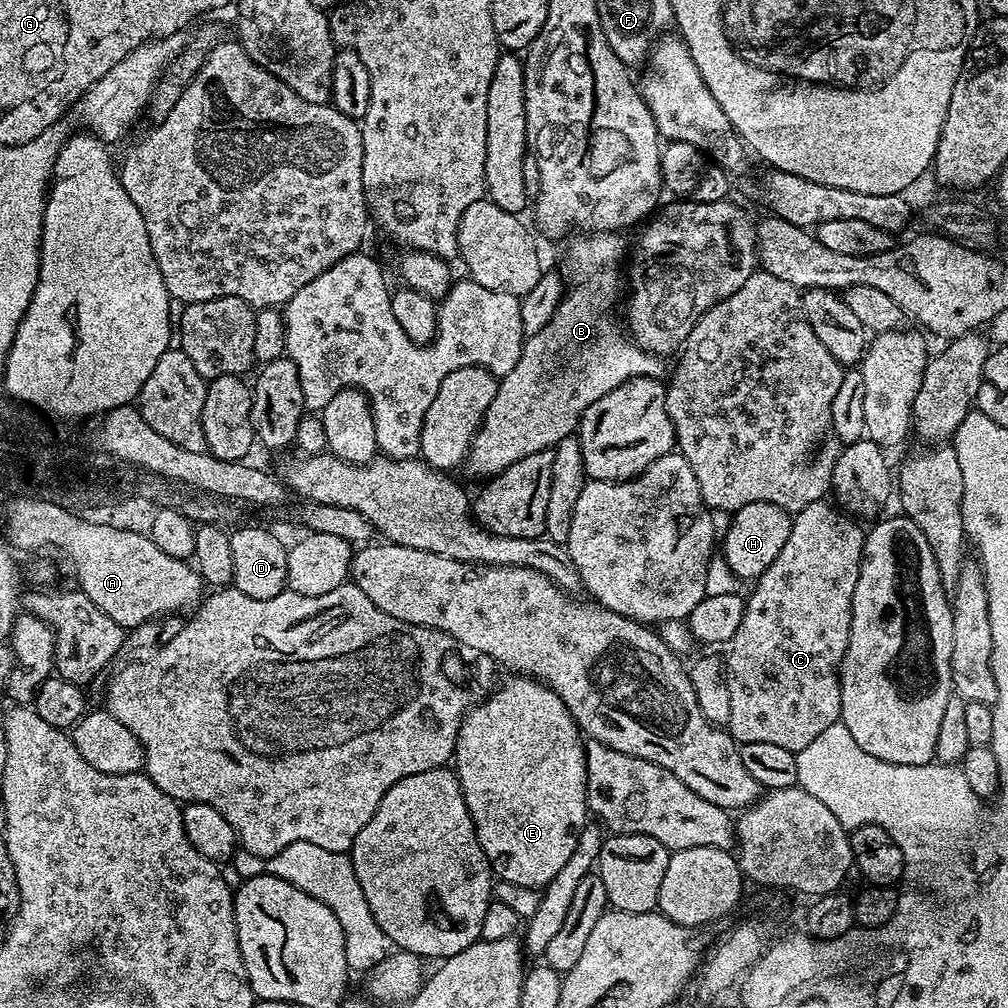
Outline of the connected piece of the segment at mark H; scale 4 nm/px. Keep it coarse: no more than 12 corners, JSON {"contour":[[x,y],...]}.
{"contour":[[770,502],[731,513],[722,555],[754,582],[790,538],[793,513]]}

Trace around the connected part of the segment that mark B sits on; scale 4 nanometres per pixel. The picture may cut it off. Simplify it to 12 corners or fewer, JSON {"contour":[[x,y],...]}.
{"contour":[[616,230],[573,235],[568,289],[499,377],[466,457],[491,478],[555,448],[665,361],[621,317]]}

